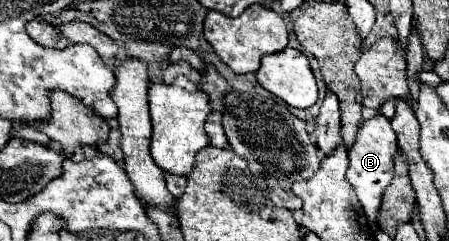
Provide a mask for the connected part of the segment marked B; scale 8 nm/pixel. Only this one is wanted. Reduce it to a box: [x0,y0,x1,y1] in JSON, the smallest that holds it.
[346,113,398,225]

